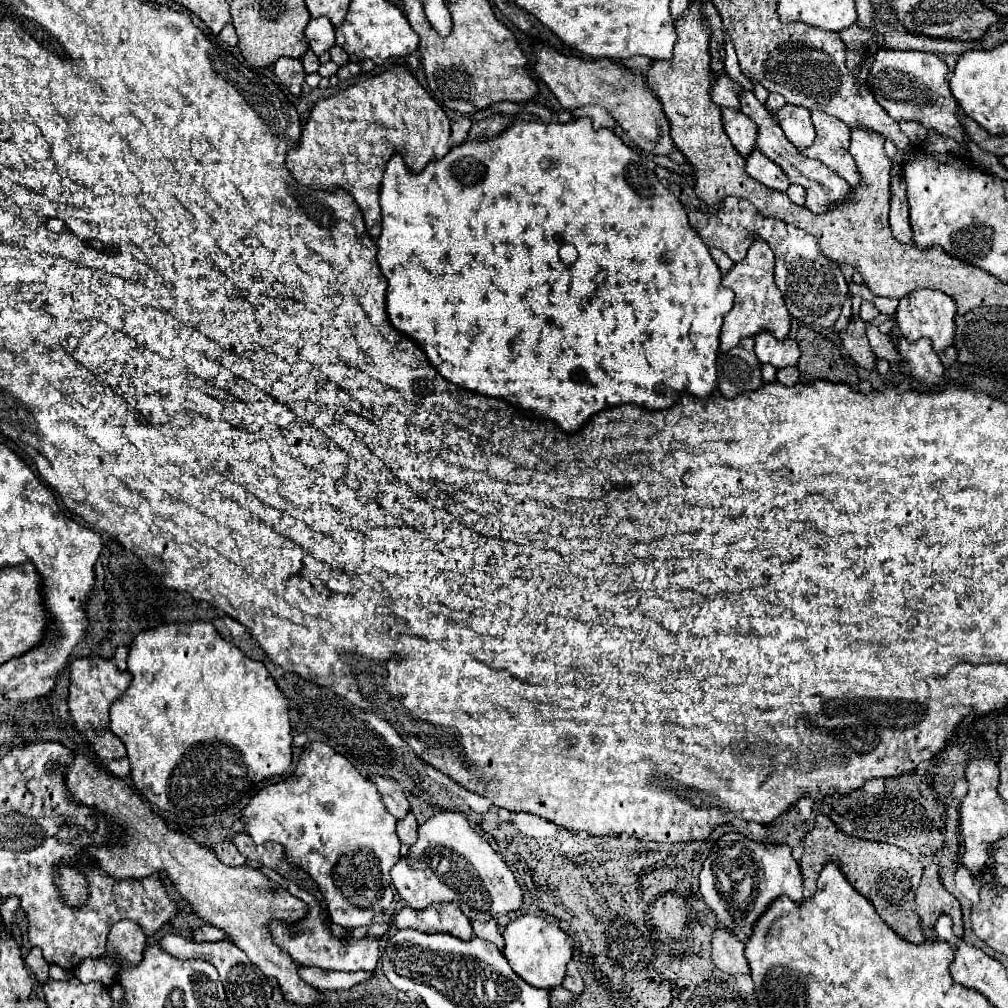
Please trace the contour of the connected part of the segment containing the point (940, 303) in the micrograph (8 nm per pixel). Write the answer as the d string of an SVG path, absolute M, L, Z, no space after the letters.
M915 289L913 293L909 293L907 297L903 297L897 305L897 325L901 329L901 333L909 339L909 341L917 341L921 337L929 337L933 341L933 349L937 353L941 353L945 347L949 347L953 343L953 335L955 335L955 301L949 299L943 291L935 291L935 289Z

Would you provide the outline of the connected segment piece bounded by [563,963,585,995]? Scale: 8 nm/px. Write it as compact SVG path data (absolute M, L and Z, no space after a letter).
M571 963L571 965L569 965L567 977L565 977L565 981L563 981L563 987L565 987L565 989L569 989L571 993L575 993L575 995L579 995L579 993L585 989L585 987L583 987L583 979L581 979L581 975L579 975L579 971L577 971L575 963Z

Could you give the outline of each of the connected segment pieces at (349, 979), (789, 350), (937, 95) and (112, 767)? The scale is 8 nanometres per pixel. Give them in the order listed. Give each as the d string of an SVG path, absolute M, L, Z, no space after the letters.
M301 967L299 969L303 981L317 989L351 989L359 983L365 983L373 977L371 971L355 971L355 973L343 973L343 971L327 971L321 967Z
M759 333L755 337L755 355L761 363L769 363L775 369L797 365L799 347L793 339L777 341L771 333Z
M879 49L873 67L867 77L869 91L877 103L895 121L917 121L927 129L935 129L941 135L953 137L961 147L965 147L965 133L957 121L957 101L951 95L947 81L947 65L935 53L925 51L901 51L901 49Z
M127 757L115 759L115 761L111 761L111 763L107 765L107 769L109 769L113 775L117 775L117 777L125 777L125 775L129 775L129 759L127 759Z

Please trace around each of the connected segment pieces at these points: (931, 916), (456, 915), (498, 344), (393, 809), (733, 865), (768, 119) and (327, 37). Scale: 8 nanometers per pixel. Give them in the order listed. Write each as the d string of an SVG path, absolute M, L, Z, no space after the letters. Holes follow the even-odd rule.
M927 865L917 887L917 913L921 917L923 935L933 941L933 927L941 915L949 915L953 919L953 931L957 937L963 937L963 915L959 901L941 885L939 867Z
M431 905L429 909L423 909L421 913L417 913L415 909L403 907L397 915L393 915L393 919L389 923L376 923L369 926L366 935L382 936L391 927L395 927L395 929L417 929L421 933L449 933L461 941L469 941L473 937L471 921L461 913L459 905Z
M575 119L571 123L539 123L539 121L515 121L509 129L505 129L499 137L495 139L489 139L489 141L465 141L463 145L457 145L453 147L441 161L437 163L429 163L419 175L411 173L403 161L401 161L401 155L395 155L389 163L387 163L387 169L383 173L383 181L381 181L381 217L383 217L383 231L381 231L381 237L377 239L377 247L379 247L379 253L377 253L377 261L379 261L379 267L383 271L383 275L387 277L389 281L389 287L387 287L387 315L389 315L389 321L395 329L403 331L407 337L411 337L423 351L425 355L429 357L429 361L433 363L433 367L439 369L439 373L455 383L457 387L465 387L469 391L477 391L481 395L487 395L487 397L497 397L497 399L505 399L513 405L519 405L525 413L529 415L543 415L543 417L551 417L557 425L561 425L563 431L569 431L569 433L575 433L579 431L595 413L603 411L603 409L609 409L613 405L621 405L621 403L633 403L633 405L639 405L639 407L645 407L645 409L651 409L651 411L661 411L661 409L669 409L675 405L675 401L679 399L679 393L689 393L689 395L695 395L699 399L705 399L709 397L715 389L717 389L717 349L719 349L719 333L721 333L721 323L723 323L723 317L733 309L733 297L735 293L727 287L721 285L721 273L719 273L719 267L715 265L709 249L703 245L701 237L697 235L697 231L689 225L687 221L687 213L683 209L683 205L679 203L679 199L669 191L665 189L657 175L647 167L647 163L633 151L629 149L611 129L599 129L595 131L591 121L589 119ZM565 243L571 243L575 245L577 249L577 259L573 265L565 265L561 259L559 259L559 247L565 245ZM657 383L665 383L667 385L667 393L657 393L655 391L655 385Z
M375 777L373 779L381 797L383 797L383 803L387 807L387 811L395 817L395 819L403 819L407 813L409 813L409 801L401 789L401 785L389 777Z
M725 833L719 837L699 873L699 893L713 911L717 925L729 929L741 943L749 939L757 919L779 897L789 897L793 903L803 901L803 879L797 861L791 857L787 845L771 845L749 841L739 833Z
M751 91L741 93L741 111L743 111L749 119L753 119L753 121L757 123L757 127L759 127L757 149L759 149L763 155L767 155L771 161L775 161L775 163L785 171L785 175L789 177L791 183L797 183L797 185L803 185L803 187L805 187L805 191L807 191L807 201L805 201L805 205L807 205L813 213L817 213L817 215L827 213L831 205L835 205L835 203L845 201L847 197L851 197L853 189L849 187L849 183L847 183L845 179L841 179L839 175L835 175L831 169L827 169L827 167L821 165L819 161L801 157L801 153L797 151L797 147L795 147L791 141L787 141L787 137L785 137L785 133L781 133L781 127L777 125L777 121L767 113L767 109L757 101L757 97L755 97Z
M317 17L317 19L309 21L309 25L305 27L305 37L307 37L309 49L315 55L321 55L335 45L335 31L333 29L335 27L325 17Z

